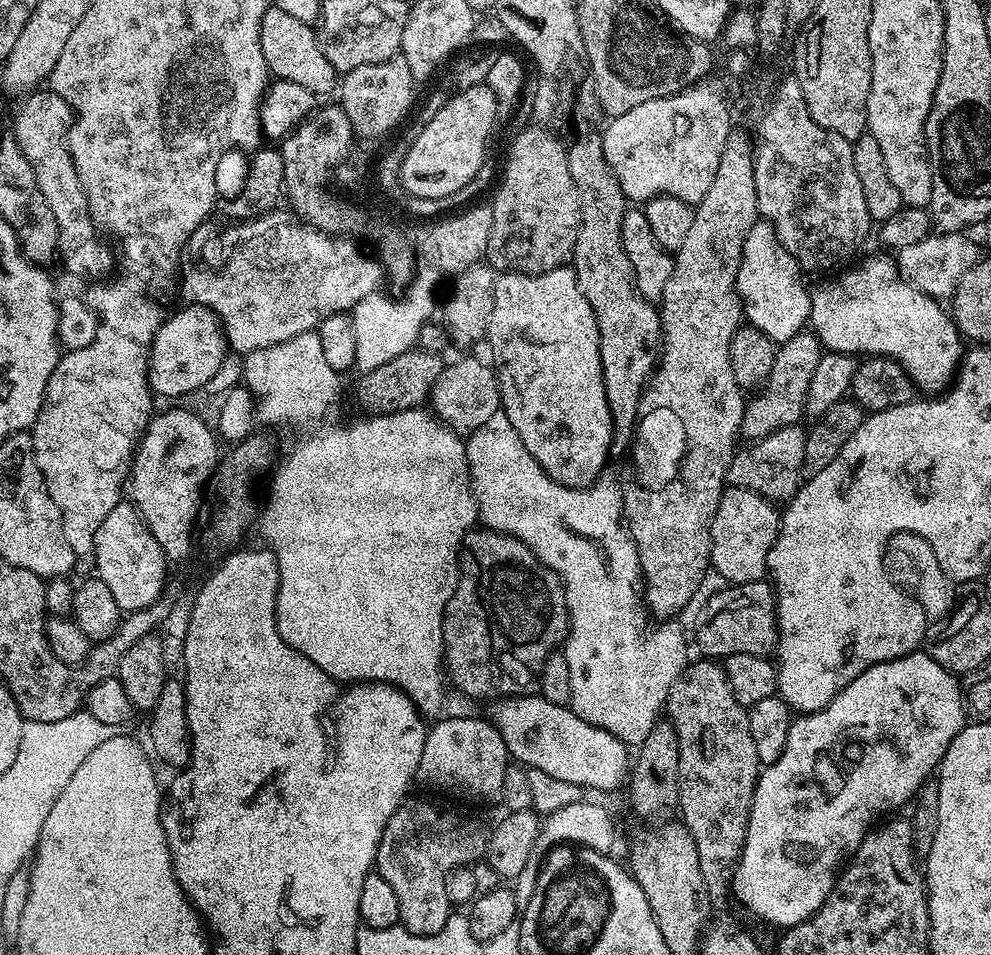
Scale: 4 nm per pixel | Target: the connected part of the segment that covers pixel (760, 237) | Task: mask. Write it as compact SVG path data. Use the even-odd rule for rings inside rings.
M760 218L754 226L750 226L750 234L746 234L746 242L742 242L742 262L738 266L736 293L742 301L742 316L751 327L757 328L763 336L770 338L779 346L794 338L809 323L811 314L811 295L809 289L804 289L802 269L790 250L778 242L778 234L774 234L774 226Z

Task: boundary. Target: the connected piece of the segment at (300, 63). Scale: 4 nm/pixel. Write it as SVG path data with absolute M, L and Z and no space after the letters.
M269 6L266 14L262 14L260 19L260 42L262 58L266 58L266 66L275 79L306 86L306 90L314 94L328 92L331 88L333 91L337 87L337 70L334 66L330 66L326 54L322 54L313 25L298 22L298 18L286 14L286 10Z

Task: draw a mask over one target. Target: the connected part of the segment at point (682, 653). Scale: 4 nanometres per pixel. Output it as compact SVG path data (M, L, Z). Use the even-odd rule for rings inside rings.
M502 410L492 415L483 426L478 426L478 430L474 430L471 436L467 437L466 458L468 459L468 477L472 479L472 492L476 495L479 523L485 529L501 532L503 536L513 536L521 540L546 567L560 575L560 581L564 584L564 597L568 607L568 635L562 651L566 658L566 666L570 666L570 694L572 695L570 707L572 711L578 714L578 718L590 722L590 726L598 726L602 730L606 730L612 736L617 736L624 744L638 746L642 742L646 742L653 726L661 719L662 709L667 705L670 690L676 685L680 675L684 673L684 669L688 667L690 657L688 657L688 644L684 641L684 632L676 625L676 622L660 622L655 625L657 628L648 628L650 613L642 595L640 559L632 536L623 521L624 503L619 483L611 484L610 481L604 480L605 478L600 478L589 484L587 488L569 488L567 483L551 480L542 470L542 466L538 466L538 462L534 462L530 450L526 450L526 446L522 446L522 438L518 438L518 430L514 430L514 426L510 426L510 418L506 418L506 414Z

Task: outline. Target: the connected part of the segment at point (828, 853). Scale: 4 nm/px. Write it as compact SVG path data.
M917 650L909 656L903 656L885 664L870 666L870 670L858 674L858 678L854 678L854 682L850 682L850 686L842 689L825 708L817 712L797 715L793 719L790 734L786 738L786 750L782 750L778 762L767 765L756 780L746 838L740 851L740 859L736 861L736 866L732 869L730 892L734 900L737 900L750 915L773 924L774 927L780 928L779 930L787 930L796 924L806 922L826 902L830 890L836 885L838 873L845 867L846 861L856 855L856 848L877 823L876 816L890 811L891 808L903 809L904 803L915 797L917 790L939 769L950 742L954 742L956 735L964 729L965 723L966 705L961 681L948 669L934 662L934 658L924 650Z

